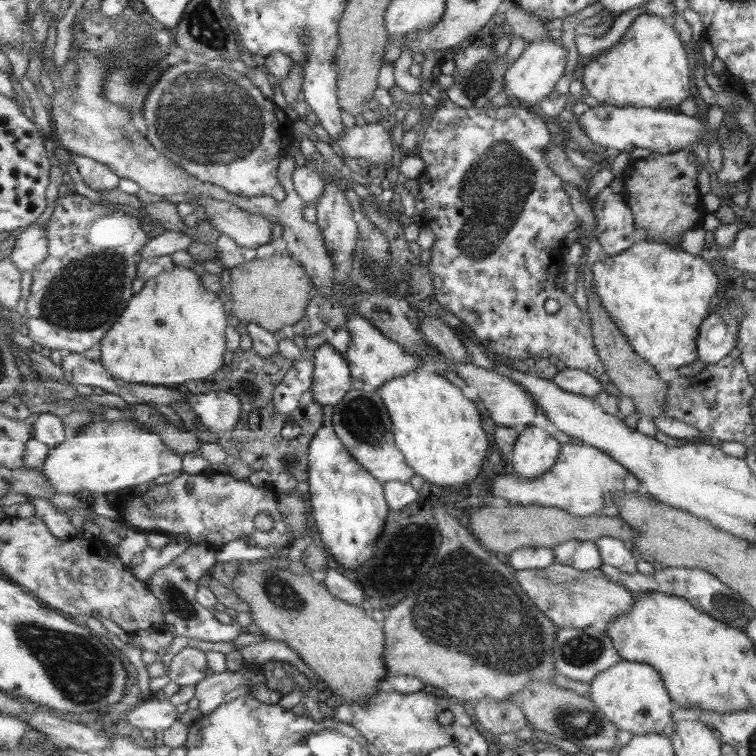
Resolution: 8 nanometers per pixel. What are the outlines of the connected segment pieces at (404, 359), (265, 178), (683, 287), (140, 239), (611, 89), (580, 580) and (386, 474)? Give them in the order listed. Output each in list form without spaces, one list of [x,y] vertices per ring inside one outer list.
[[[351,314],[347,321],[346,330],[351,336],[351,345],[346,359],[351,365],[351,373],[356,380],[372,385],[379,389],[383,384],[395,380],[397,376],[405,376],[407,372],[415,372],[423,366],[421,357],[407,351],[403,344],[387,337],[371,320],[361,314]]]
[[[192,57],[186,61],[176,63],[176,66],[171,69],[168,68],[168,72],[164,73],[161,80],[151,88],[151,92],[147,96],[147,102],[145,102],[143,115],[145,115],[147,138],[151,144],[163,156],[174,161],[178,166],[183,167],[190,175],[196,176],[196,178],[203,180],[203,182],[222,186],[228,193],[237,194],[237,196],[246,196],[247,198],[253,198],[253,196],[270,196],[279,201],[287,198],[287,190],[279,182],[277,170],[279,170],[281,160],[287,156],[287,151],[291,148],[291,144],[293,144],[293,121],[287,116],[284,109],[277,106],[271,98],[268,99],[265,97],[265,94],[247,76],[243,76],[241,72],[231,70],[229,67],[215,69],[207,62],[198,61]]]
[[[639,240],[619,254],[602,254],[591,266],[591,283],[603,309],[626,337],[631,349],[659,373],[665,372],[667,368],[677,370],[697,360],[695,340],[699,333],[699,324],[709,315],[707,306],[716,291],[718,281],[711,267],[712,264],[704,263],[701,257],[687,253],[680,247],[658,241]]]
[[[70,192],[57,198],[47,226],[51,255],[34,270],[25,318],[28,337],[42,348],[83,354],[100,345],[109,329],[124,315],[134,296],[133,282],[138,279],[139,264],[144,259],[143,248],[151,235],[143,230],[137,217],[129,216],[120,206],[96,204],[87,196]]]
[[[643,12],[637,15],[626,28],[621,38],[611,48],[588,58],[582,68],[581,83],[585,90],[584,96],[594,104],[608,104],[617,108],[635,107],[665,109],[678,106],[689,96],[692,74],[688,50],[683,46],[677,33],[671,28],[670,22],[659,16]]]
[[[553,562],[535,569],[517,570],[519,583],[527,595],[535,601],[543,612],[554,621],[558,628],[585,628],[598,626],[605,631],[605,626],[631,610],[634,594],[629,589],[607,579],[599,567],[579,570],[571,565]]]
[[[351,388],[335,408],[333,422],[343,444],[373,476],[378,477],[384,484],[393,480],[409,483],[416,472],[395,442],[394,420],[391,418],[381,393],[377,390],[365,392]]]

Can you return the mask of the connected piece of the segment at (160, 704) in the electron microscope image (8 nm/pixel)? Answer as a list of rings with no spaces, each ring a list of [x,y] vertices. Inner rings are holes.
[[[153,700],[139,702],[136,707],[129,712],[125,712],[121,717],[123,722],[130,723],[138,729],[167,730],[171,728],[180,714],[177,712],[177,706],[170,701]]]

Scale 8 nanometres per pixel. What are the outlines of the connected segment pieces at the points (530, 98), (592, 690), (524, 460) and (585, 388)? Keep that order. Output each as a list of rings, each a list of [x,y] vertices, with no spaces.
[[[537,40],[537,42],[528,43],[520,57],[509,67],[505,76],[506,91],[511,95],[510,100],[537,109],[543,100],[553,93],[555,82],[564,76],[565,55],[566,52],[559,41]]]
[[[623,660],[612,664],[589,682],[588,698],[617,730],[626,730],[631,735],[659,733],[671,724],[673,702],[663,686],[659,672],[647,664]]]
[[[529,426],[519,434],[519,440],[506,461],[509,469],[522,477],[539,478],[557,462],[561,446],[547,430]]]
[[[559,367],[552,382],[567,392],[578,393],[581,396],[593,398],[603,390],[603,384],[597,377],[571,367]]]

